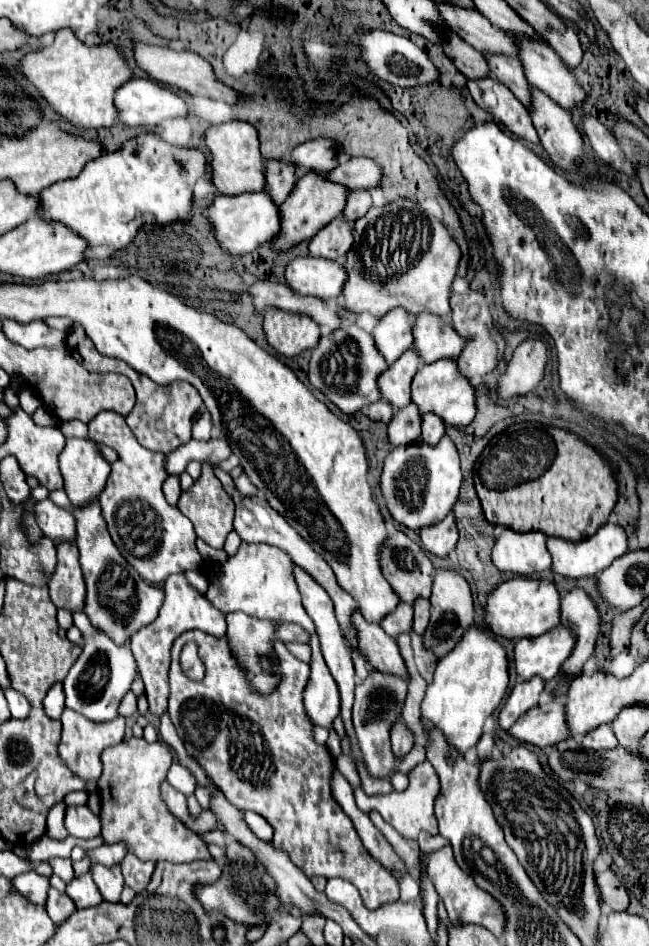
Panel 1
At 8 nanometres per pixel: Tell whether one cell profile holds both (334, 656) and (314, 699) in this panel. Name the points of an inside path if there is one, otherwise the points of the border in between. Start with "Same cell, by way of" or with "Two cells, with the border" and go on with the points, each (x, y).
Two cells, with the border (314, 636), (319, 639), (328, 671), (331, 671), (339, 687), (341, 699), (340, 715)

